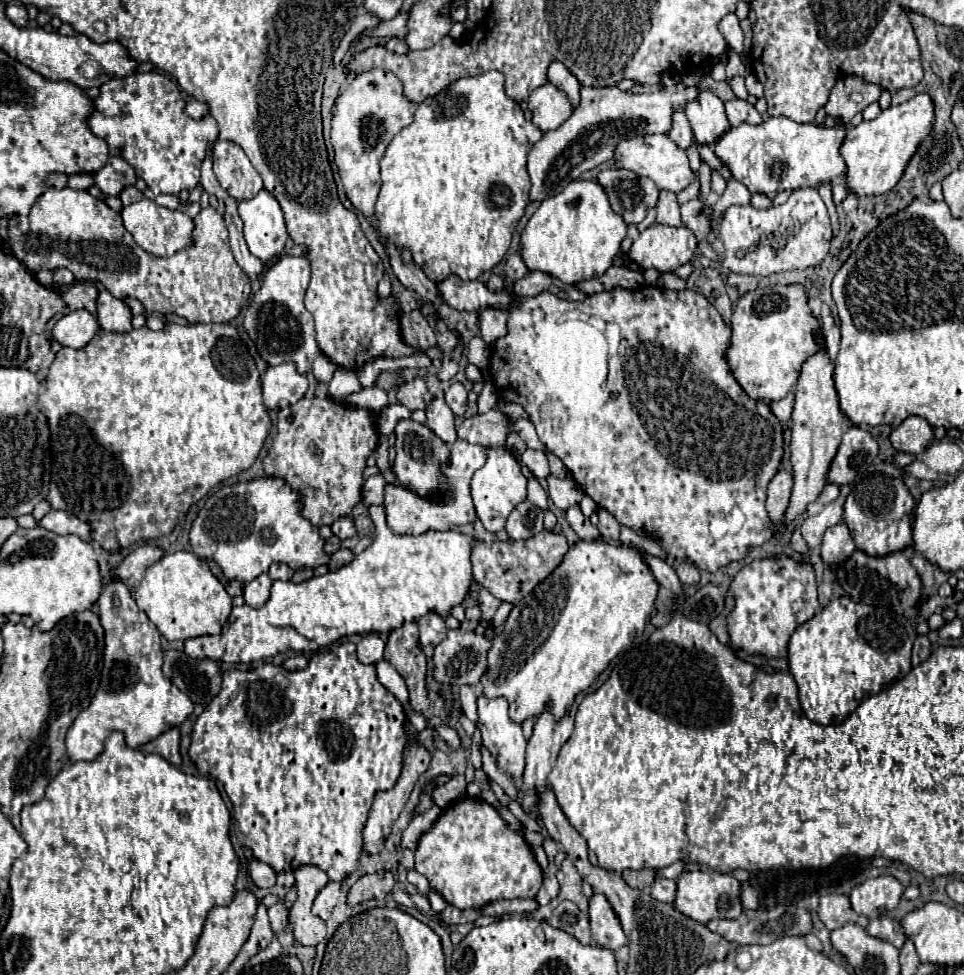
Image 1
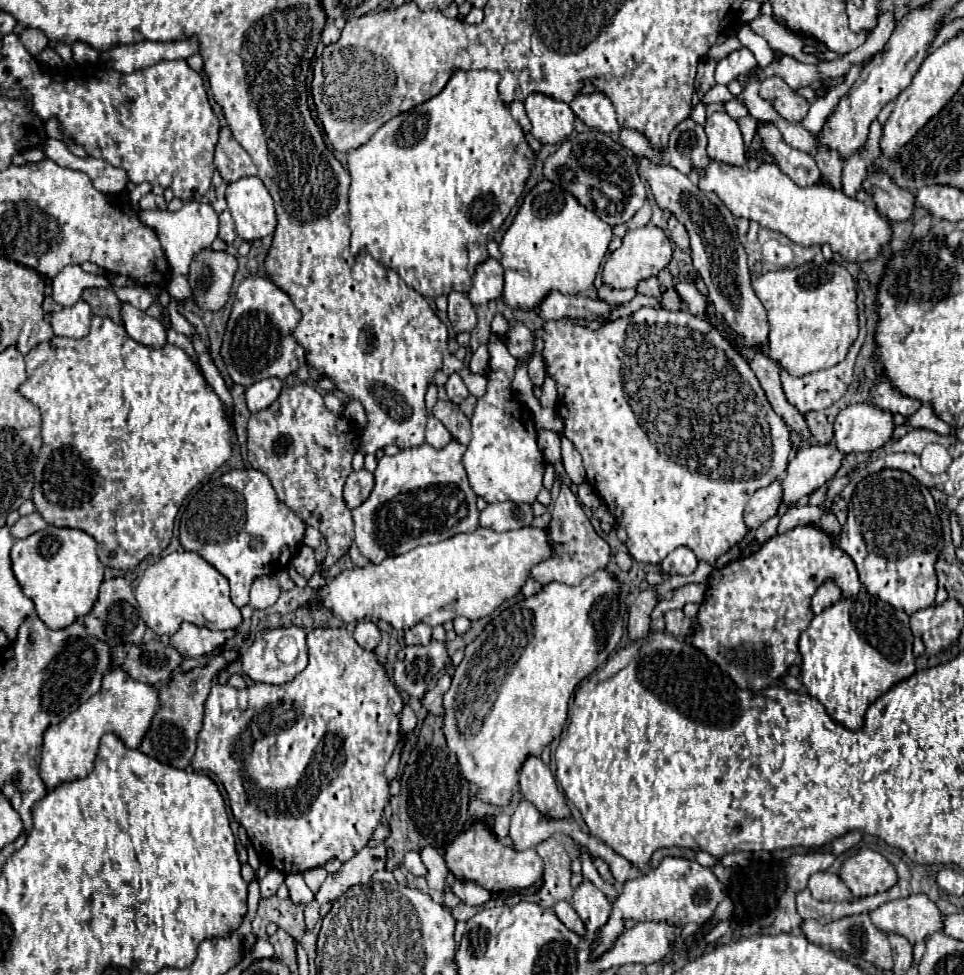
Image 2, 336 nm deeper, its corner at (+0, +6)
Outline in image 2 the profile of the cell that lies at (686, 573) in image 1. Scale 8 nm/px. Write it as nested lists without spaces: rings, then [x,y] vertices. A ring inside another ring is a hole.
[[[681,546],[681,548],[677,548],[677,550],[673,550],[663,562],[661,562],[661,568],[663,568],[663,572],[667,572],[667,574],[693,574],[695,572],[695,568],[697,568],[697,558],[695,558],[695,554],[689,550],[689,548],[685,548],[685,546]]]

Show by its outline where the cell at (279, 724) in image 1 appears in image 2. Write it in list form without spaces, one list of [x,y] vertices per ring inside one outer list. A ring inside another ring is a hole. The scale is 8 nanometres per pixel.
[[[315,628],[307,632],[307,644],[309,644],[309,664],[307,668],[297,674],[291,682],[285,682],[281,686],[273,684],[251,684],[249,690],[255,690],[251,696],[251,702],[247,700],[249,696],[245,692],[239,692],[231,688],[229,684],[215,684],[211,688],[211,694],[205,702],[205,720],[203,720],[203,730],[197,740],[197,752],[193,756],[191,766],[199,770],[209,770],[213,772],[221,784],[227,790],[227,798],[231,804],[233,816],[239,820],[239,824],[247,830],[247,836],[261,860],[267,868],[273,868],[283,874],[299,874],[311,868],[323,866],[327,860],[337,858],[341,862],[347,862],[351,856],[355,856],[371,838],[377,826],[385,822],[385,808],[389,804],[389,782],[385,778],[385,766],[389,758],[393,756],[401,732],[399,732],[399,712],[405,706],[405,700],[397,692],[395,684],[389,680],[385,666],[379,662],[379,656],[375,652],[369,652],[361,646],[357,646],[355,638],[351,632],[345,628]]]

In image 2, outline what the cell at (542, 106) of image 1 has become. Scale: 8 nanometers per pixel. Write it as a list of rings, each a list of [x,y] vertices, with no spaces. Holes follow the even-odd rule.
[[[529,94],[525,100],[527,116],[533,124],[531,134],[541,144],[563,142],[573,132],[575,114],[569,104],[549,98],[547,94]]]

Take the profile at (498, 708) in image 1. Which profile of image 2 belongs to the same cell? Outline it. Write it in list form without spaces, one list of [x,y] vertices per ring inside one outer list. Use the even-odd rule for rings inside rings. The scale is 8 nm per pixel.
[[[529,756],[519,770],[519,788],[523,798],[533,802],[549,818],[571,816],[565,796],[559,792],[553,772],[541,758]]]

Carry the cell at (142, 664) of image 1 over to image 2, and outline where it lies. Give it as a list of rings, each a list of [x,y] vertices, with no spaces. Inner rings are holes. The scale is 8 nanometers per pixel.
[[[113,668],[105,674],[103,686],[97,694],[93,694],[85,704],[81,704],[73,714],[69,714],[63,722],[51,726],[45,732],[43,752],[41,752],[41,778],[47,788],[55,788],[61,782],[85,778],[89,770],[93,770],[93,762],[99,750],[99,740],[105,732],[117,734],[127,748],[139,748],[141,738],[151,726],[151,718],[157,712],[159,698],[157,690],[151,684],[137,682],[125,674],[121,668]]]

